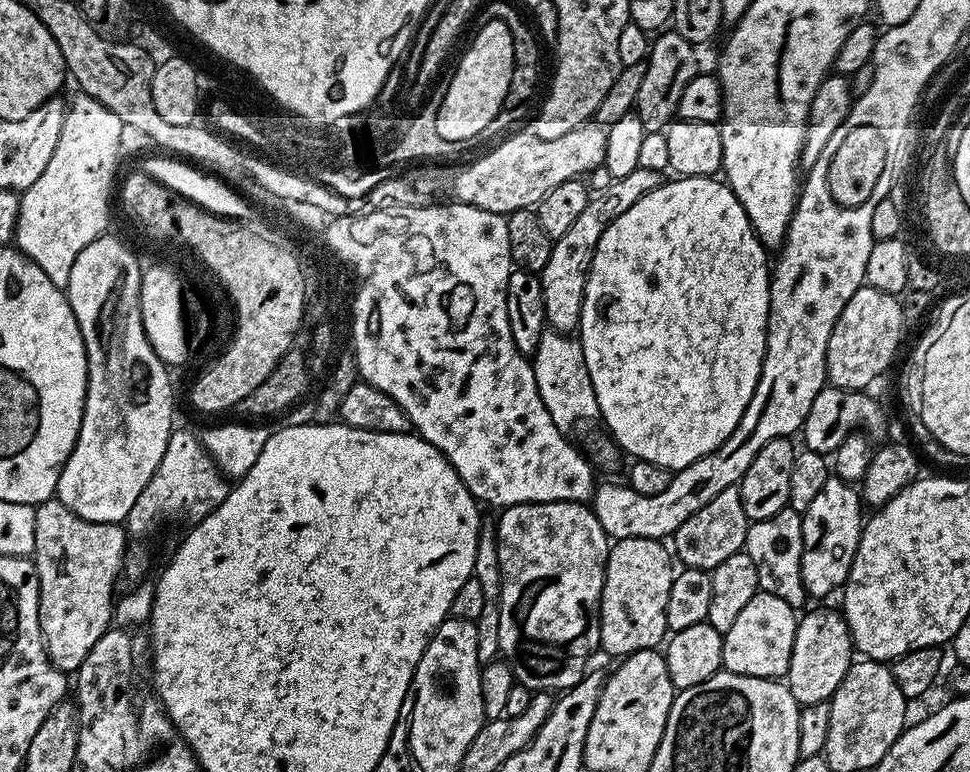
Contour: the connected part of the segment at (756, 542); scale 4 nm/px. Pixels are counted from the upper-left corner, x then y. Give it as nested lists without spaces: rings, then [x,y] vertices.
[[[784,508],[765,520],[758,520],[748,525],[743,551],[754,562],[758,570],[759,591],[774,594],[782,602],[797,610],[805,607],[806,593],[802,582],[802,516],[793,508]]]

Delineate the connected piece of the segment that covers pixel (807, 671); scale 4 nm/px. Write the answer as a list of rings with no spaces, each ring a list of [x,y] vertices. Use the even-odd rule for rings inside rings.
[[[816,608],[813,612],[805,611],[799,617],[794,634],[794,650],[790,654],[790,666],[786,683],[790,694],[797,704],[817,704],[823,700],[831,701],[832,695],[842,686],[842,678],[846,678],[848,667],[854,663],[854,645],[848,624],[844,621],[843,611],[832,608]]]

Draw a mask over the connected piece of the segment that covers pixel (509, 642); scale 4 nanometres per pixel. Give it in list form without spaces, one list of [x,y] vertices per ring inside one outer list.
[[[559,500],[545,504],[515,504],[503,509],[499,513],[500,520],[495,521],[496,545],[500,559],[500,617],[498,618],[499,655],[503,663],[510,666],[517,684],[531,688],[536,692],[549,694],[559,693],[561,690],[573,688],[576,683],[583,680],[586,669],[589,667],[588,659],[600,648],[600,599],[604,589],[604,571],[608,565],[610,551],[610,538],[602,530],[598,518],[592,513],[587,503],[574,500]]]

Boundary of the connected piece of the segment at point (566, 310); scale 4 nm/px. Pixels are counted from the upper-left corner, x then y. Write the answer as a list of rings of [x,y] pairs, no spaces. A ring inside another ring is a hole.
[[[638,167],[630,170],[626,178],[618,178],[609,183],[609,188],[601,196],[593,195],[586,202],[586,210],[578,214],[570,230],[562,234],[562,238],[554,241],[550,250],[550,258],[544,269],[538,273],[542,282],[542,302],[544,303],[544,319],[553,329],[572,334],[580,327],[580,315],[584,305],[584,291],[588,281],[588,271],[596,253],[602,234],[614,223],[638,198],[650,194],[662,183],[662,174],[658,170],[646,170]]]

